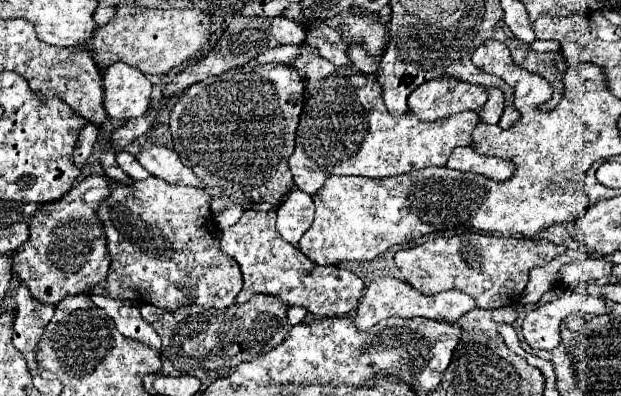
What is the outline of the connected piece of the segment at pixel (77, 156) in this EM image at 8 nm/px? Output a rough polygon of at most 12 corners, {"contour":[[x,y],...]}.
{"contour":[[85,123],[73,151],[73,161],[83,165],[97,141],[99,127]]}

